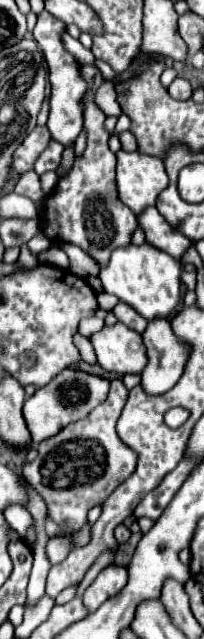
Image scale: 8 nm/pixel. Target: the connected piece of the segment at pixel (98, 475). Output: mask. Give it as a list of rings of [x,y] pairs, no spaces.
[[[121,379],[111,381],[111,391],[89,417],[71,423],[55,437],[37,445],[37,459],[23,467],[25,481],[41,495],[47,505],[47,517],[59,527],[73,527],[79,531],[87,525],[87,511],[107,499],[137,467],[137,453],[125,447],[117,435],[117,419],[125,407],[129,391]]]

